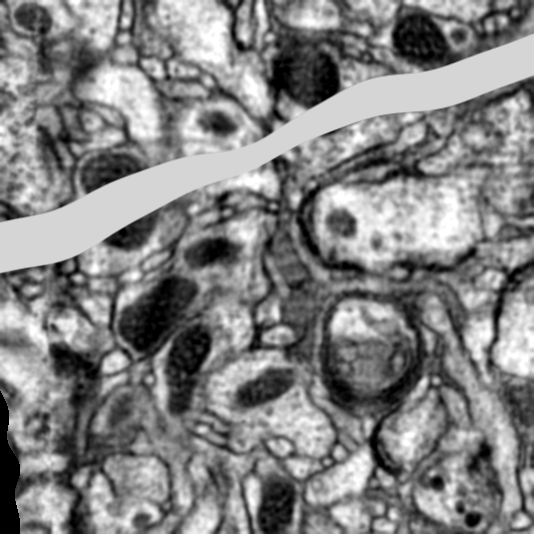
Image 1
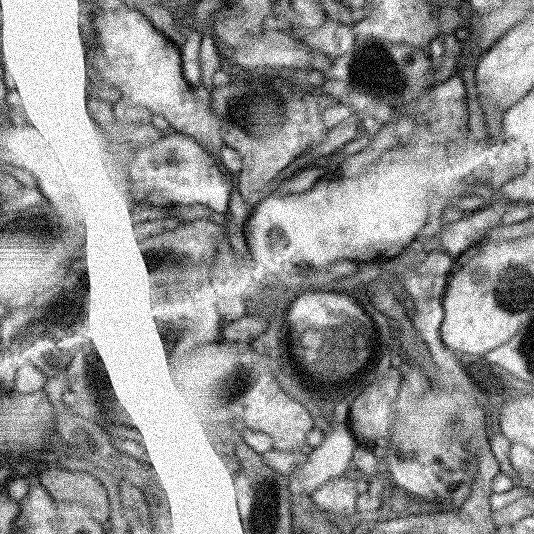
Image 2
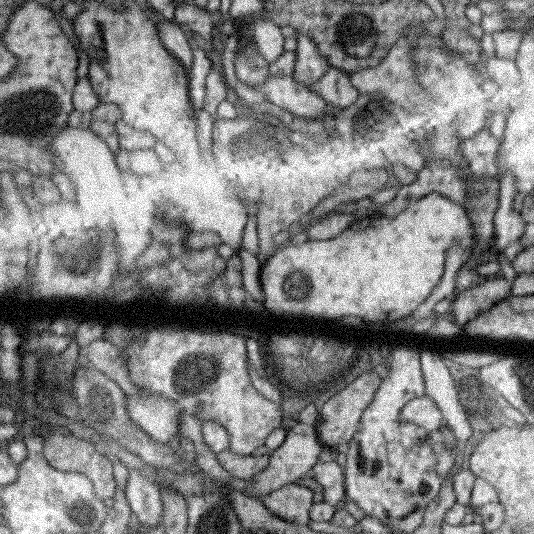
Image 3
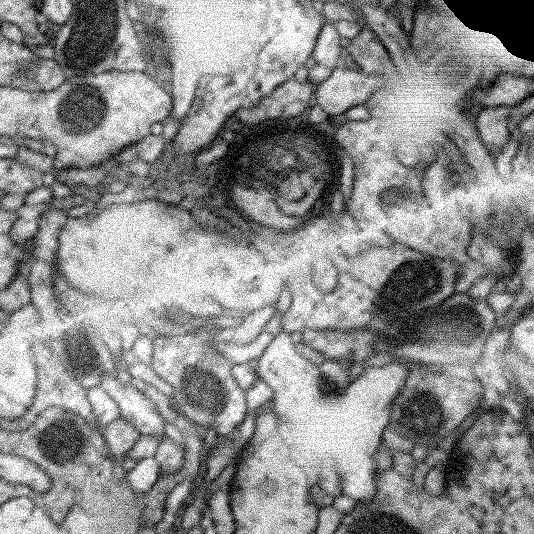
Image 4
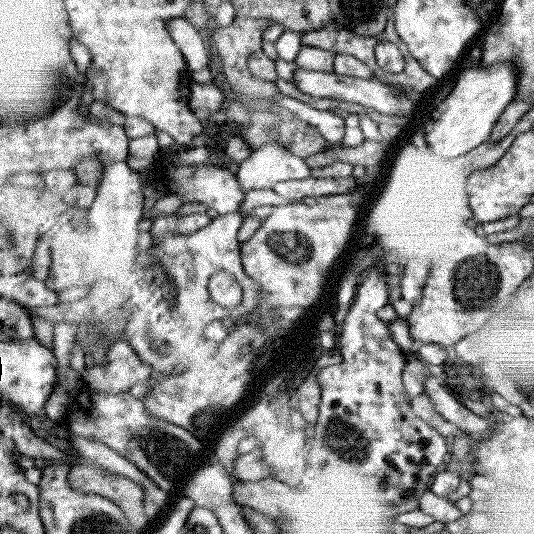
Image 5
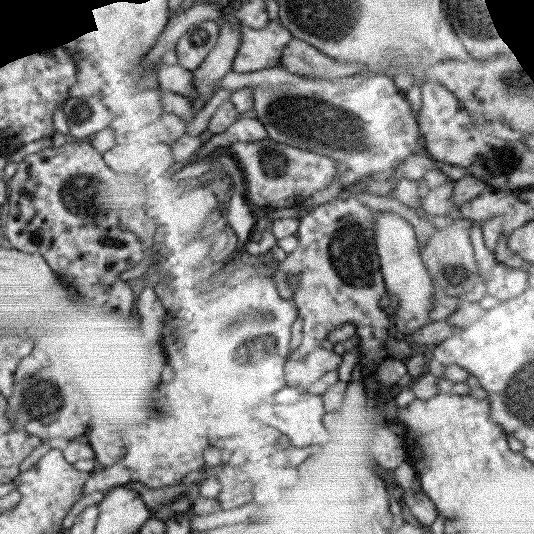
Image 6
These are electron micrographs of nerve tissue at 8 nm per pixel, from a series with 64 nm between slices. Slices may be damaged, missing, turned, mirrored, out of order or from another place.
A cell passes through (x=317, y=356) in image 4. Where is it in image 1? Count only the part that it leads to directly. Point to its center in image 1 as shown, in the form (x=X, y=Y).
(x=253, y=202)

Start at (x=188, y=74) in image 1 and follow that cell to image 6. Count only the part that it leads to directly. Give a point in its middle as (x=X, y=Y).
(x=426, y=388)

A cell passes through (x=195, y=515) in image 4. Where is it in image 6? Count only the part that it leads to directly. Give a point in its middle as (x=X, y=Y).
(x=423, y=509)

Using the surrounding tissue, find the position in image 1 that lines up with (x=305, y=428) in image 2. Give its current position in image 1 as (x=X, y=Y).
(x=328, y=440)

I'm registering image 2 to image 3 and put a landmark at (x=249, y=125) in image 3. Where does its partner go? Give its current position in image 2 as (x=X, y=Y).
(x=246, y=89)

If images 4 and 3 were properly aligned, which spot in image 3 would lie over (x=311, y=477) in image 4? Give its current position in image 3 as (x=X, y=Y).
(x=122, y=130)

